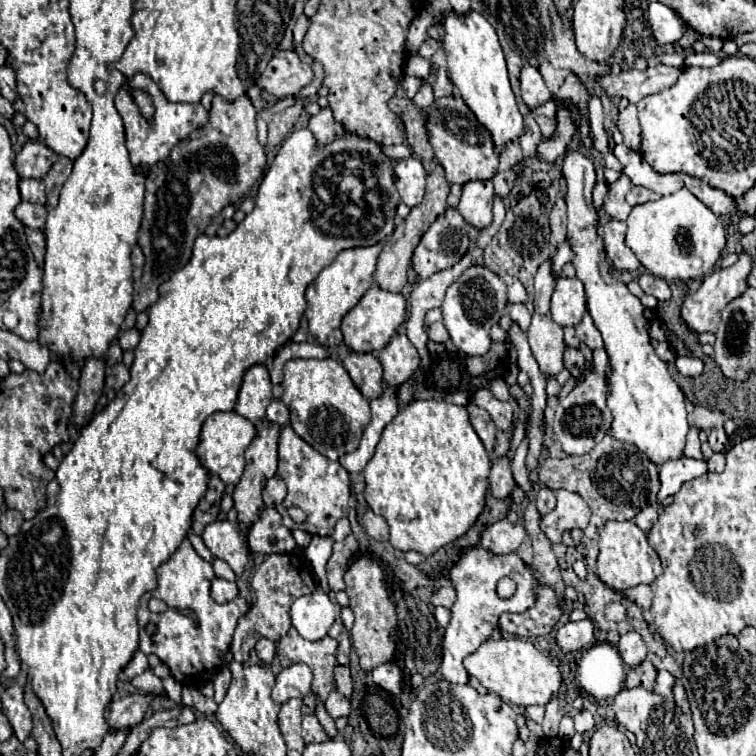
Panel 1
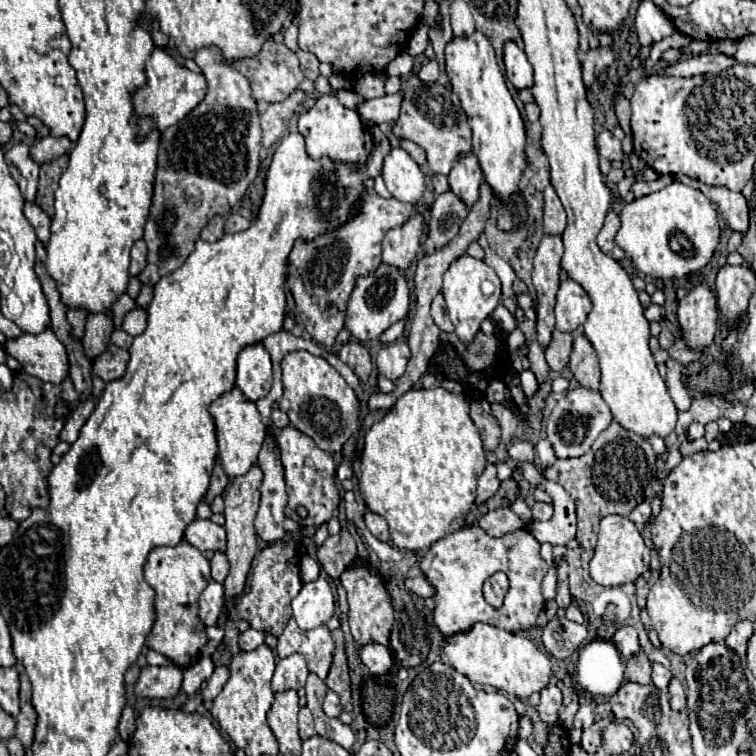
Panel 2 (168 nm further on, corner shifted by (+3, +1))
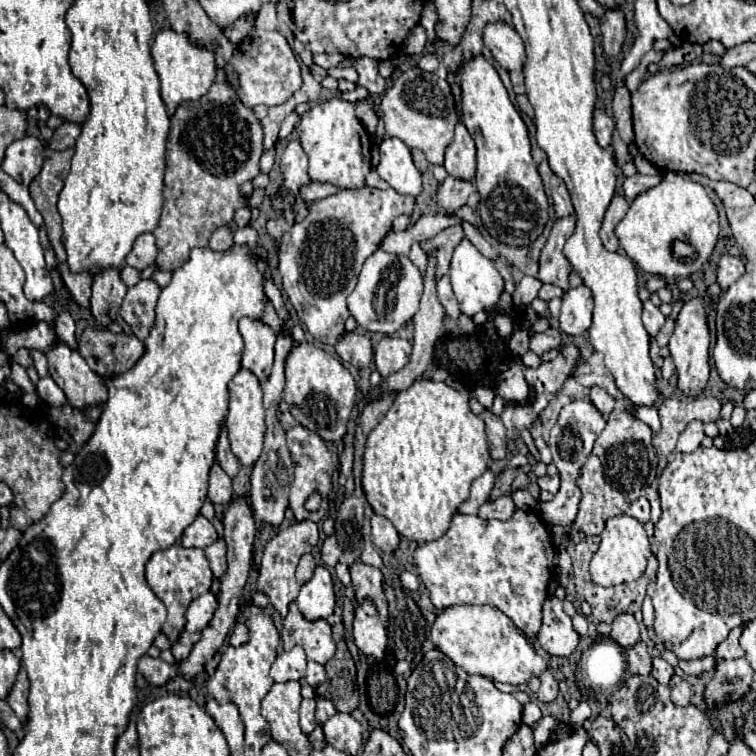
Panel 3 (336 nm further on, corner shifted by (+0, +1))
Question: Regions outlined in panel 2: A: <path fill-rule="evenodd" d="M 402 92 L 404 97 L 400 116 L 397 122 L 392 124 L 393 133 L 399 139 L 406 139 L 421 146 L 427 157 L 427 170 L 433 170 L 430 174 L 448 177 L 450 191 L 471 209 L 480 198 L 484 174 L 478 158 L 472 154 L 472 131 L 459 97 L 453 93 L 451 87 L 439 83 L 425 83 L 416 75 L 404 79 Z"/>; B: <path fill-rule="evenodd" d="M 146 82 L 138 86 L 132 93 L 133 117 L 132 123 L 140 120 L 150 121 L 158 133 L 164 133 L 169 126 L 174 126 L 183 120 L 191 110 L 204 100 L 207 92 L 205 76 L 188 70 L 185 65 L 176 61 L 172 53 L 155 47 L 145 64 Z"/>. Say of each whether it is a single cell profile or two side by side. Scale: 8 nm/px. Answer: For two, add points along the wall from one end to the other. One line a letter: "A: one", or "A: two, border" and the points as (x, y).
A: two, border (471, 153), (465, 154), (450, 170), (447, 174), (448, 176)
B: one

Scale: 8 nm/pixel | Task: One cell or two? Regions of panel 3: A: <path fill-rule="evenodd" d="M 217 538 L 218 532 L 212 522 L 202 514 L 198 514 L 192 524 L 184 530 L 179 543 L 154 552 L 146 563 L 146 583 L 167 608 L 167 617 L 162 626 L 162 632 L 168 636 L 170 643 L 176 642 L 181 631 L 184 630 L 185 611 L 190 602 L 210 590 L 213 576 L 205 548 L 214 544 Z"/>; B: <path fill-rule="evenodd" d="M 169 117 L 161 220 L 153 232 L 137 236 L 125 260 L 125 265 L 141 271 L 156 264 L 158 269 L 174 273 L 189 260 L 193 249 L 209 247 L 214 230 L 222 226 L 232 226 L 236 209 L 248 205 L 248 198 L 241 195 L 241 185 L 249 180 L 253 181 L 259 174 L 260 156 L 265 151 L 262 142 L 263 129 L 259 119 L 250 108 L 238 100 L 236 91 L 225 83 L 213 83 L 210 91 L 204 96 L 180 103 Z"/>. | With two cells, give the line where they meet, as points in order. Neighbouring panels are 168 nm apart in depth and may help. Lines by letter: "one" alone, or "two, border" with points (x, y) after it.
A: two, border (178, 543), (185, 547), (204, 549)
B: two, border (153, 232), (156, 246), (155, 263)

